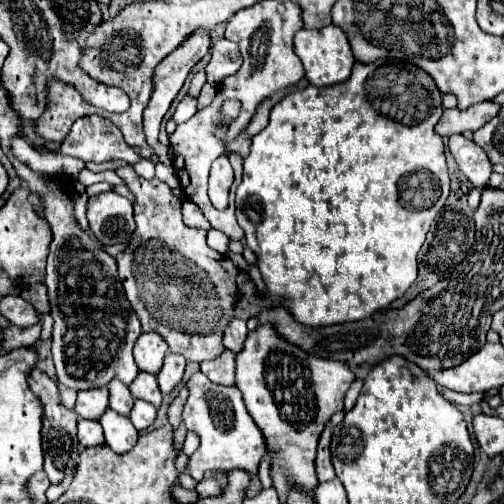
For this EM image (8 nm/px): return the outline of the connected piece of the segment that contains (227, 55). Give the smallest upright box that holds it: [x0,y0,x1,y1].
[206,40,242,86]

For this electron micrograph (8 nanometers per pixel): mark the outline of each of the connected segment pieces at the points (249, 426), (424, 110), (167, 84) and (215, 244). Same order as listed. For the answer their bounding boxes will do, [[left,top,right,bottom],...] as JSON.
[[182,372,266,496],[236,62,450,326],[144,30,210,146],[208,230,228,254]]

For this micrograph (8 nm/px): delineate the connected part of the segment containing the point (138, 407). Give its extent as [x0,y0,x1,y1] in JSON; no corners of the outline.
[130,400,156,432]

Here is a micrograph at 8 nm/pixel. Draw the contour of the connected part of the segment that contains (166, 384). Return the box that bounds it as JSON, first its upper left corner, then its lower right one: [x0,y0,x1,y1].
[156,352,186,394]

